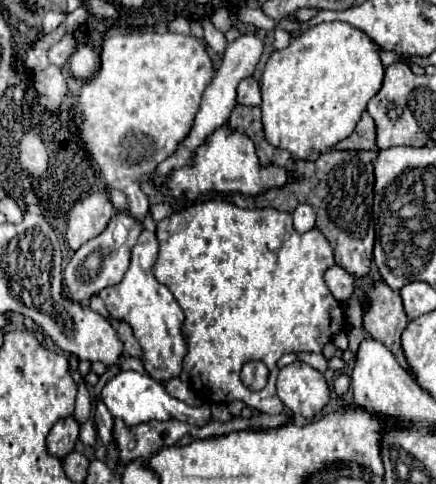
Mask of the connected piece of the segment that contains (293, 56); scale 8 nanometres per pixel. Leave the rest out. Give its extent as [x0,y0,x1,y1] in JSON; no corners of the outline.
[262,22,384,162]

